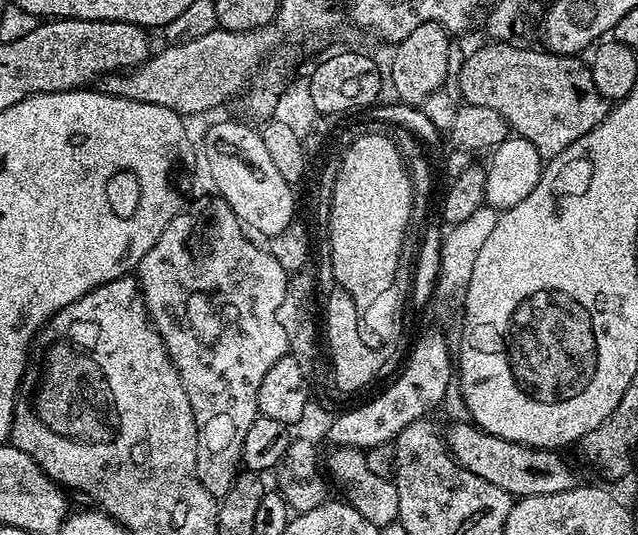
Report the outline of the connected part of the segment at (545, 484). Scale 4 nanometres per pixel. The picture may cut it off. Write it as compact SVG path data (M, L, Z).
M467 420L455 422L445 430L445 441L452 458L461 468L473 472L473 476L481 476L481 480L489 480L489 484L497 484L497 488L516 499L576 489L577 481L570 464L562 458L562 453L554 450L539 450L536 446L510 442L479 429Z

